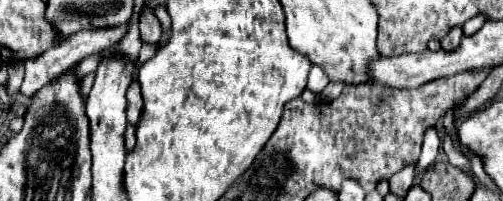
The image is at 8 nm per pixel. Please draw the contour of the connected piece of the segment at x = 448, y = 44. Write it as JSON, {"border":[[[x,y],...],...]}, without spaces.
{"border":[[[455,26],[453,27],[448,35],[444,39],[441,40],[441,48],[446,51],[454,51],[461,42],[463,33],[462,26]]]}

